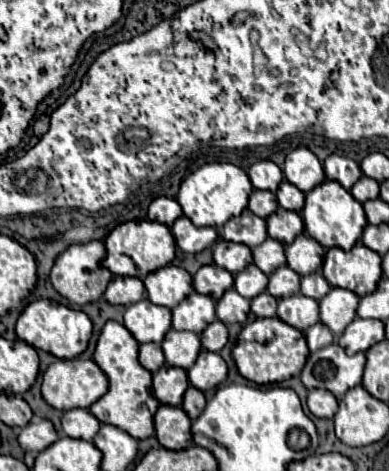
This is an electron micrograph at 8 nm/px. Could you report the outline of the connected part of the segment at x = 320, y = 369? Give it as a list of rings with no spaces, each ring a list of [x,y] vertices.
[[[333,342],[309,356],[301,372],[301,382],[307,390],[325,388],[335,398],[343,398],[349,388],[361,384],[363,368],[365,368],[363,352],[347,356],[343,348],[337,342]]]

